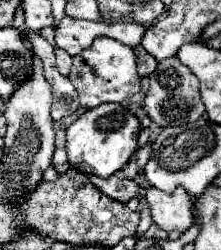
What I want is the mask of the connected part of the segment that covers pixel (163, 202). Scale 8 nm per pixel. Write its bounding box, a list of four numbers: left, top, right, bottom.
[146,187,194,233]

